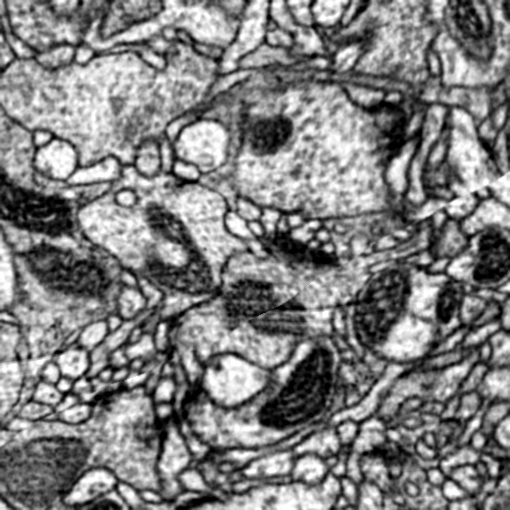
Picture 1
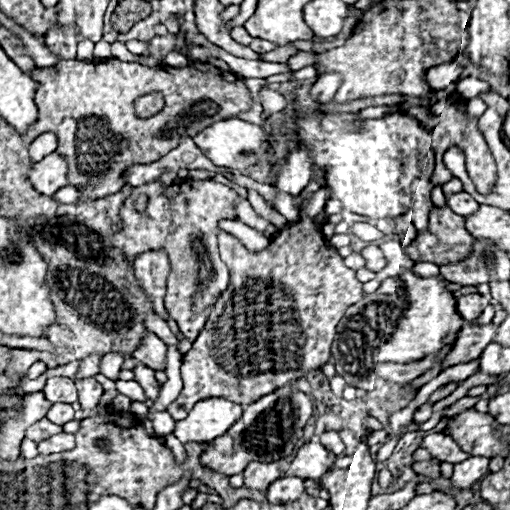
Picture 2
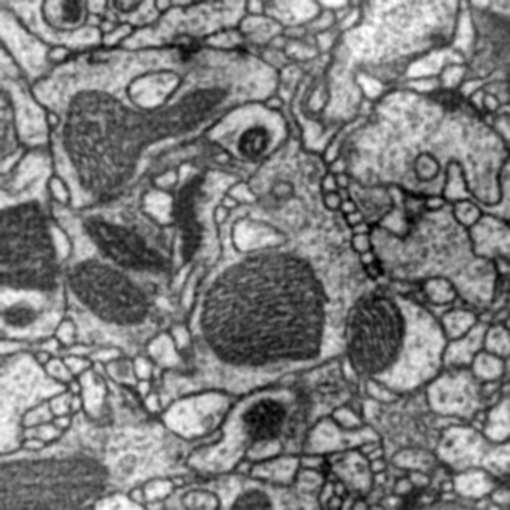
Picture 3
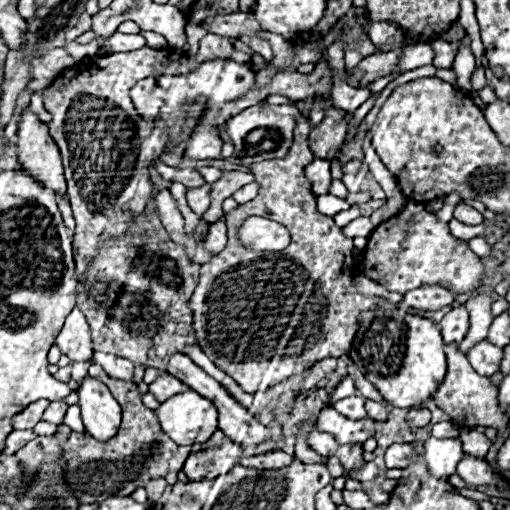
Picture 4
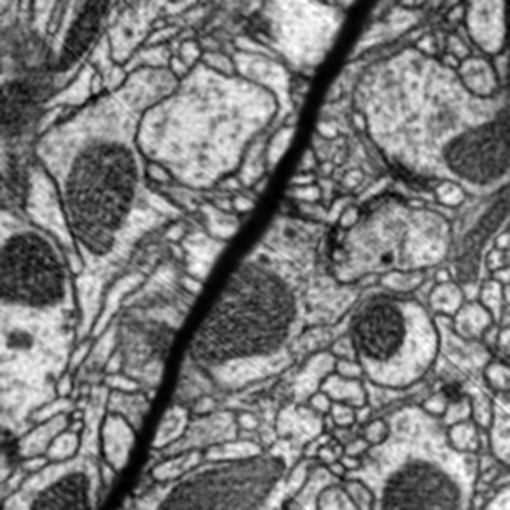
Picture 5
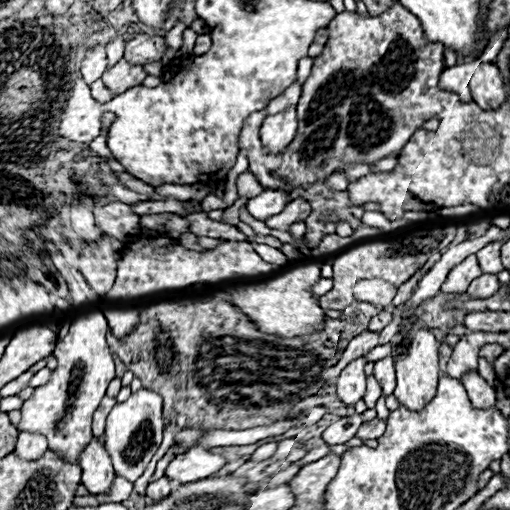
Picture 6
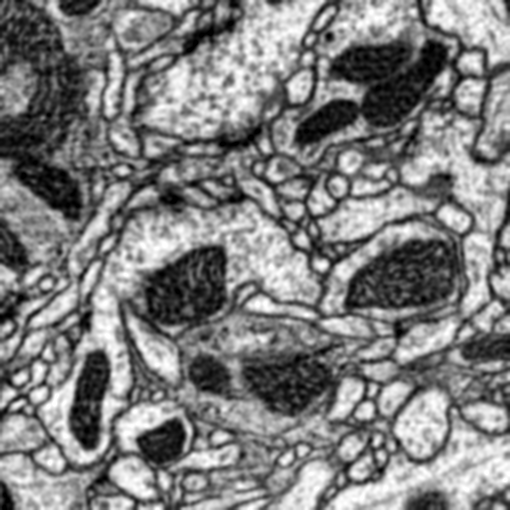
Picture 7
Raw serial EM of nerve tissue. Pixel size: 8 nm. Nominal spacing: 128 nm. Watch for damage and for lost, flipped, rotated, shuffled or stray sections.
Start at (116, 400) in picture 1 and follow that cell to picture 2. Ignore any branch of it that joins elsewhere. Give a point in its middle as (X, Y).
(29, 499)

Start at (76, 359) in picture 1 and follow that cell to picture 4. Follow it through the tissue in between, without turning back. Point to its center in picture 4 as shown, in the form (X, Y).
(102, 415)

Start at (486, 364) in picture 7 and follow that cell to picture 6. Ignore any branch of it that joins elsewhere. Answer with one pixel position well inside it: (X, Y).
(478, 321)

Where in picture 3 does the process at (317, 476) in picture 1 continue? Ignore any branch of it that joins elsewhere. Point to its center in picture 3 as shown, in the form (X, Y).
(281, 471)

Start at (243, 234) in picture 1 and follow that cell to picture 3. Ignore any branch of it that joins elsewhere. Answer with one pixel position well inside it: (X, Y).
(240, 192)

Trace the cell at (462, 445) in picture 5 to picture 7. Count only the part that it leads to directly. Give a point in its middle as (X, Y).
(486, 416)

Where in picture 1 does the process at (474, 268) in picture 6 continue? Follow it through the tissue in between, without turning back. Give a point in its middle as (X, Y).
(473, 306)

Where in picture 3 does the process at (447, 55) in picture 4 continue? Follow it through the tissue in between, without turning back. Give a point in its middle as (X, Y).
(452, 76)

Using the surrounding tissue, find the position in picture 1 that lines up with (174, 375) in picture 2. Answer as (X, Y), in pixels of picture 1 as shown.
(168, 341)

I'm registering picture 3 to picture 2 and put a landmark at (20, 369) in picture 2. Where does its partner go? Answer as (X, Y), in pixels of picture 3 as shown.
(23, 353)

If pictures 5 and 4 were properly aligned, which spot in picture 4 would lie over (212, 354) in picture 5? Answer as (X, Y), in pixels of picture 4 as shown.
(233, 348)

